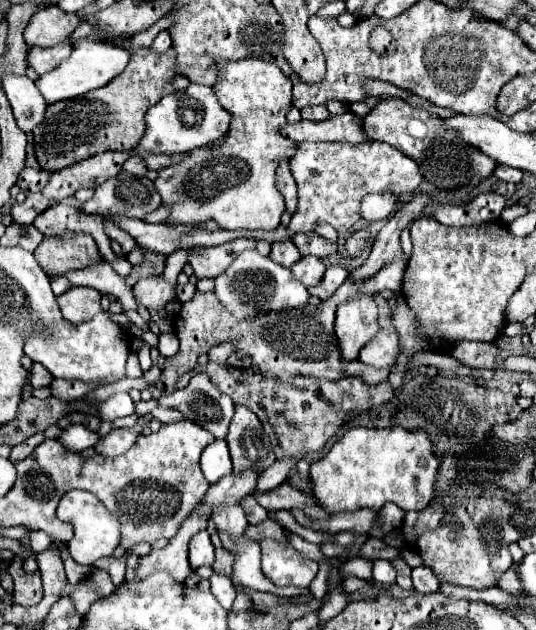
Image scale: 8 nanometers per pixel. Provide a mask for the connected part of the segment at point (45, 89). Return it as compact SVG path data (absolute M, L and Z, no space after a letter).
M81 40L73 46L73 52L69 58L65 58L57 68L53 68L51 72L43 74L37 78L37 88L41 90L43 98L47 100L47 104L55 104L61 100L69 100L69 98L77 98L81 94L87 94L91 90L103 88L105 84L109 84L115 76L119 76L127 62L129 62L129 52L117 44L103 44L103 42L95 42L95 40Z

